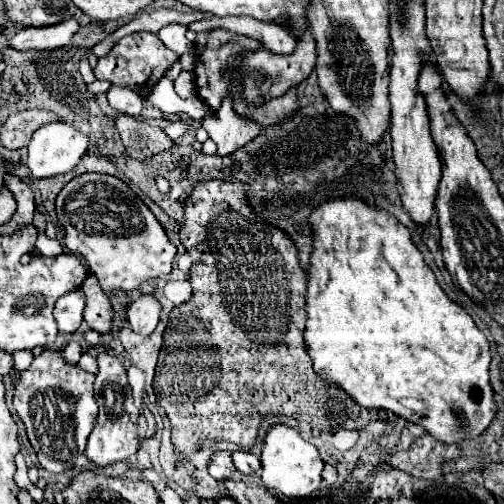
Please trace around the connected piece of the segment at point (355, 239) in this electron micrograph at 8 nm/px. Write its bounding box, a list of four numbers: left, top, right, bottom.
[305,199,497,443]

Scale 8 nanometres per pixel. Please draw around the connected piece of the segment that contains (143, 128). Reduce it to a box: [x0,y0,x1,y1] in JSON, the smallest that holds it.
[117,113,173,161]

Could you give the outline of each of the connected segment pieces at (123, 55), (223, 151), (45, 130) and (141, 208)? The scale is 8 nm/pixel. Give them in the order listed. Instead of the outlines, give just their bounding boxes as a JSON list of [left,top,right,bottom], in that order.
[[93,31,179,97],[203,97,261,157],[27,123,87,179],[57,173,177,297]]

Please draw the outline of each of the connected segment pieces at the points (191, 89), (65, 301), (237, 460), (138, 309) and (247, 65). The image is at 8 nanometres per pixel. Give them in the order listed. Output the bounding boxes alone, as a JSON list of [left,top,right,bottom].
[[175,71,195,99],[55,289,85,333],[233,451,261,475],[127,293,161,337],[243,31,315,105]]

